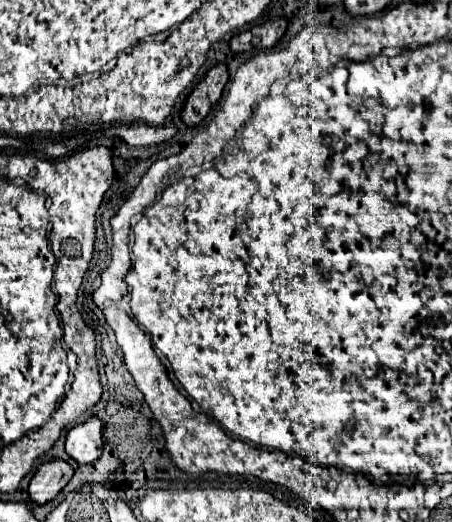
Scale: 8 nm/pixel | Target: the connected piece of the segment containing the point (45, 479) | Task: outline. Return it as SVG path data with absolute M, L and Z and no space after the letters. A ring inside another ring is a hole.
M54 458L54 460L44 462L36 470L36 474L28 486L30 500L34 500L38 504L54 500L58 496L58 492L70 482L72 474L74 474L72 466L62 458Z

